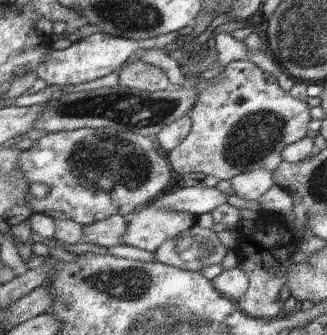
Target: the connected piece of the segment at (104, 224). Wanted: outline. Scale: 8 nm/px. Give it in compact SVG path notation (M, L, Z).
M110 215L101 221L83 225L82 231L85 233L84 241L108 248L113 245L126 245L126 243L122 243L126 229L125 216Z

